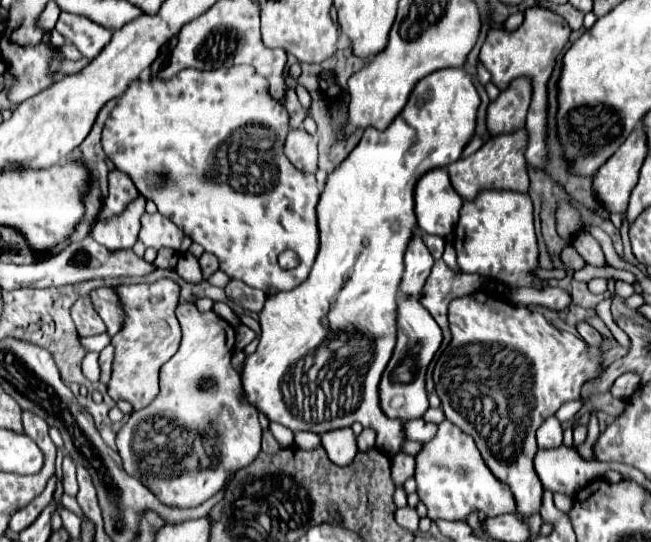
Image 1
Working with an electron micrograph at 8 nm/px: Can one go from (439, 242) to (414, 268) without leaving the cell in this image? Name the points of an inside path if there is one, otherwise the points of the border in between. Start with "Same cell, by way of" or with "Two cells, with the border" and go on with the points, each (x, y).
Two cells, with the border (418, 232), (421, 236), (421, 239), (423, 240), (423, 243), (429, 248), (429, 251), (431, 252), (431, 255), (433, 256), (434, 260)

